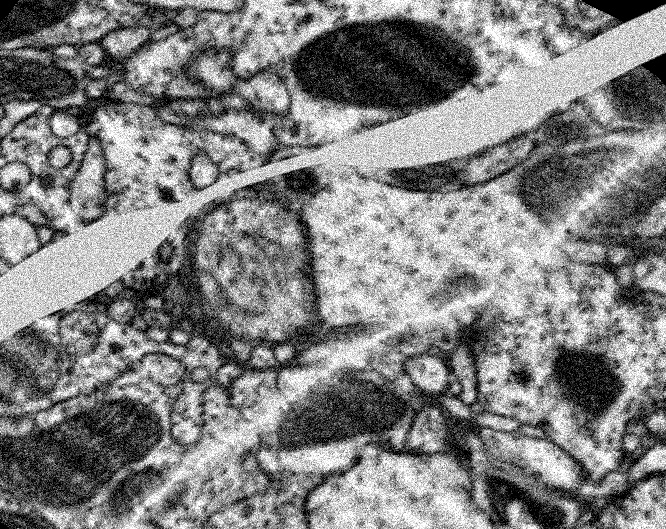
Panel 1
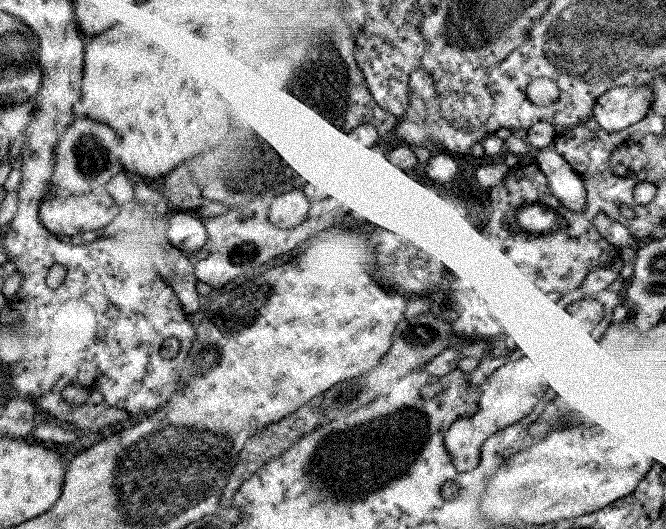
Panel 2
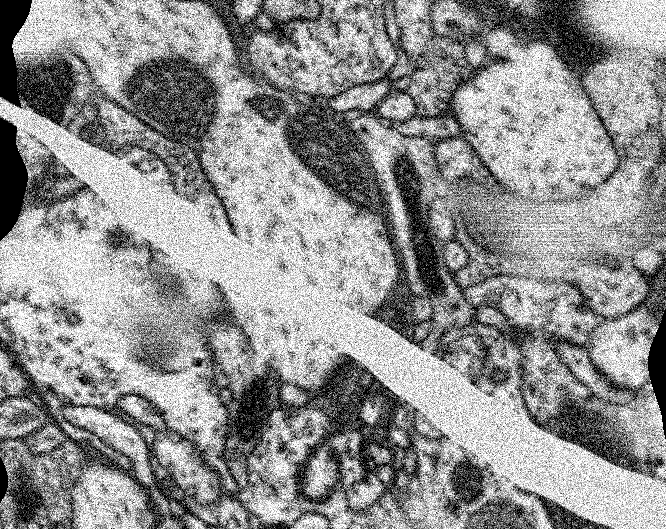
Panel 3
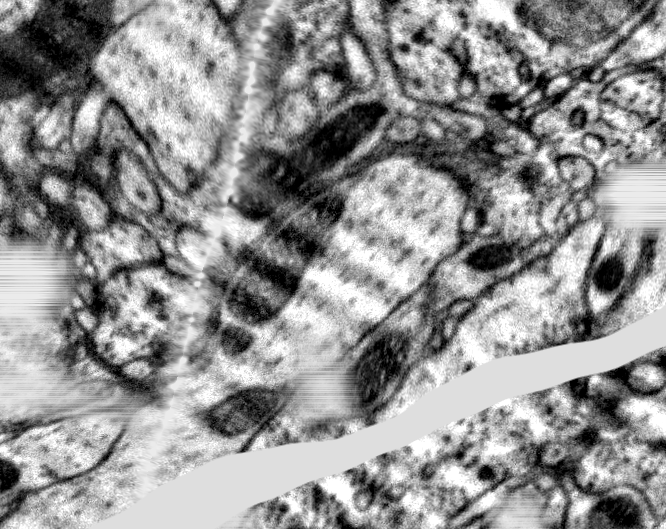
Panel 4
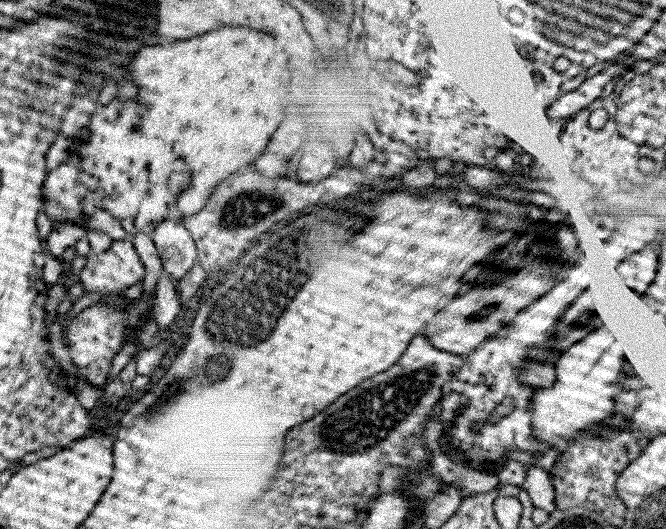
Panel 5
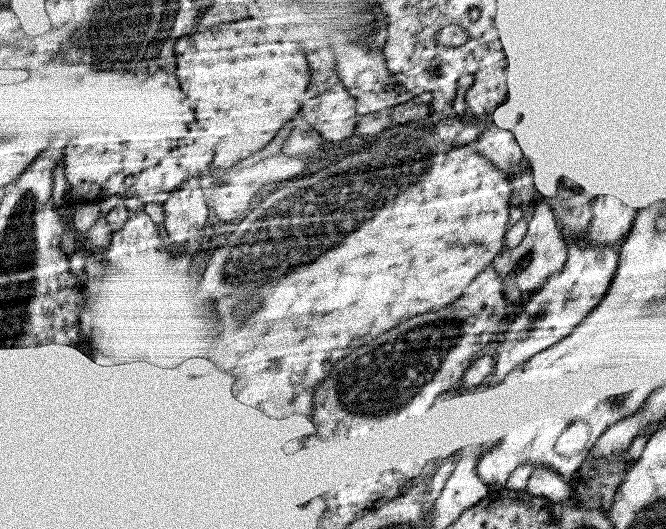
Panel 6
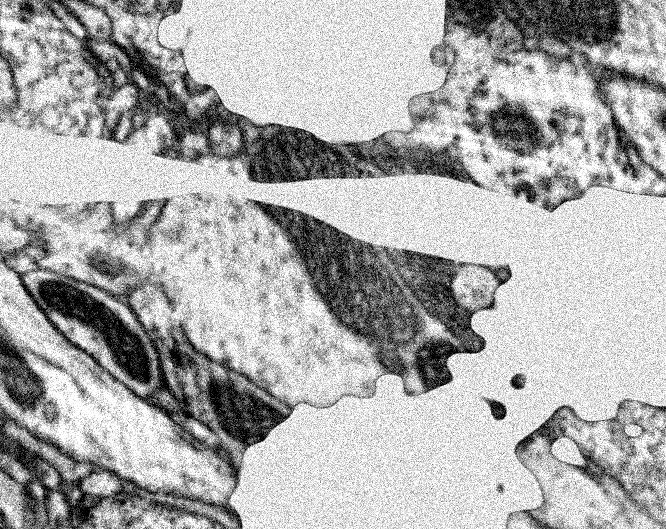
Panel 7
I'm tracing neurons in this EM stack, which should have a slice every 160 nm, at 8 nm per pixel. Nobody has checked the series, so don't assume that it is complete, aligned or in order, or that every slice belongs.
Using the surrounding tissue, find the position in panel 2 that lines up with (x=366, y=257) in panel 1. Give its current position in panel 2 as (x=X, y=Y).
(x=310, y=320)

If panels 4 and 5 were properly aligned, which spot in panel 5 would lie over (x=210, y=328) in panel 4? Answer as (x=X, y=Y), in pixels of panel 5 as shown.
(x=179, y=362)

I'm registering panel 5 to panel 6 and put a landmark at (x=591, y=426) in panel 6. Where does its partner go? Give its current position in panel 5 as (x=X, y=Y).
(x=578, y=429)

